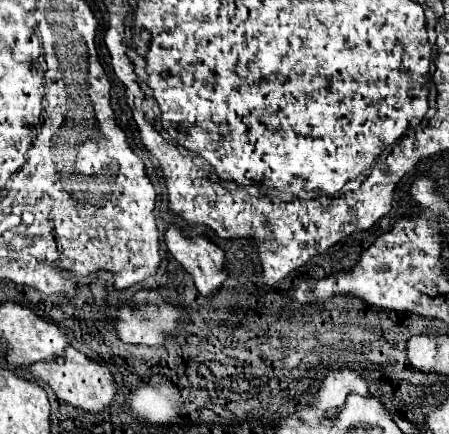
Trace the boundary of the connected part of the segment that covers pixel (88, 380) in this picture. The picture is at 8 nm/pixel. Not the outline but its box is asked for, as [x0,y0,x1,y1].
[28,346,116,412]

